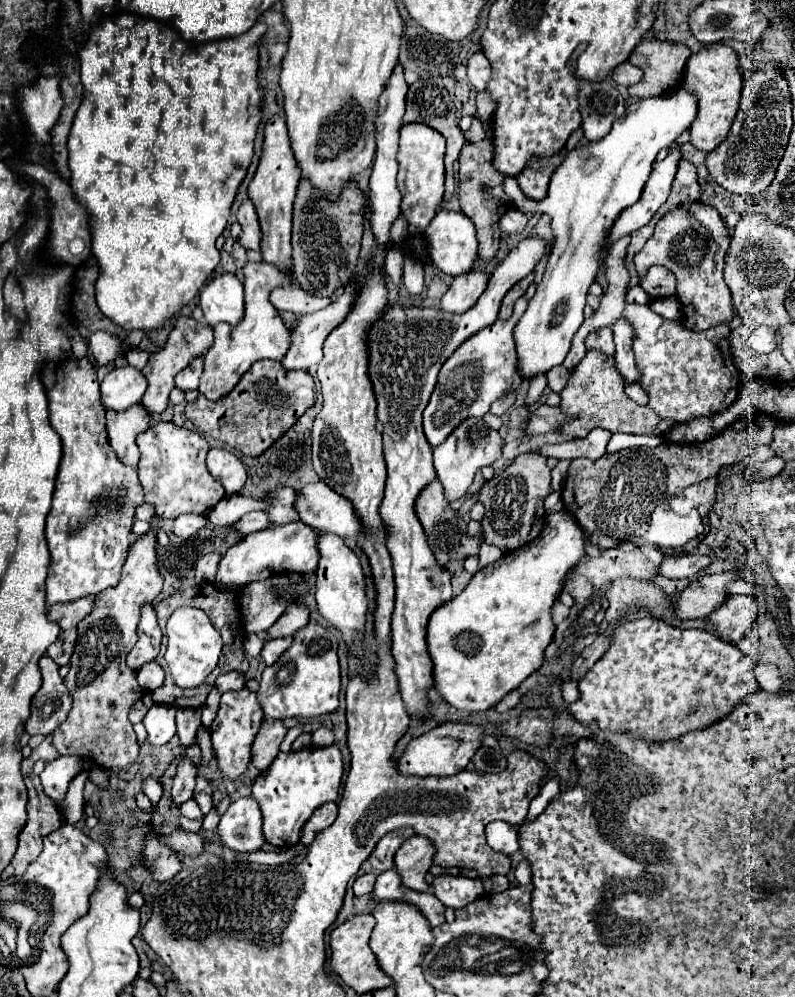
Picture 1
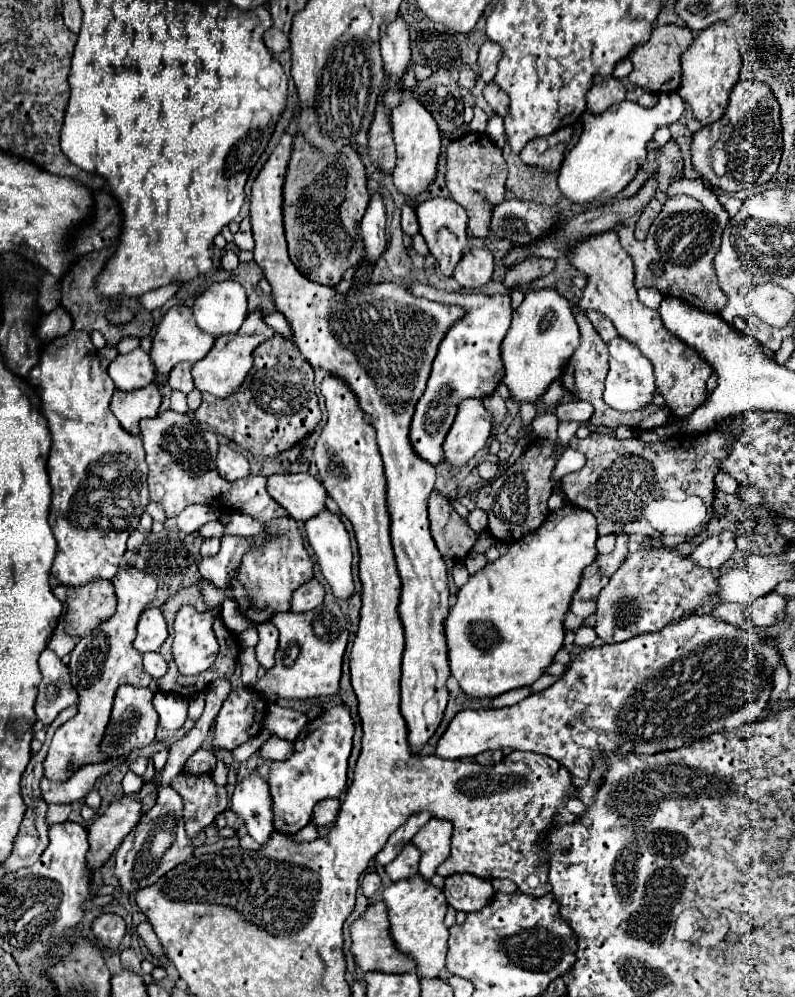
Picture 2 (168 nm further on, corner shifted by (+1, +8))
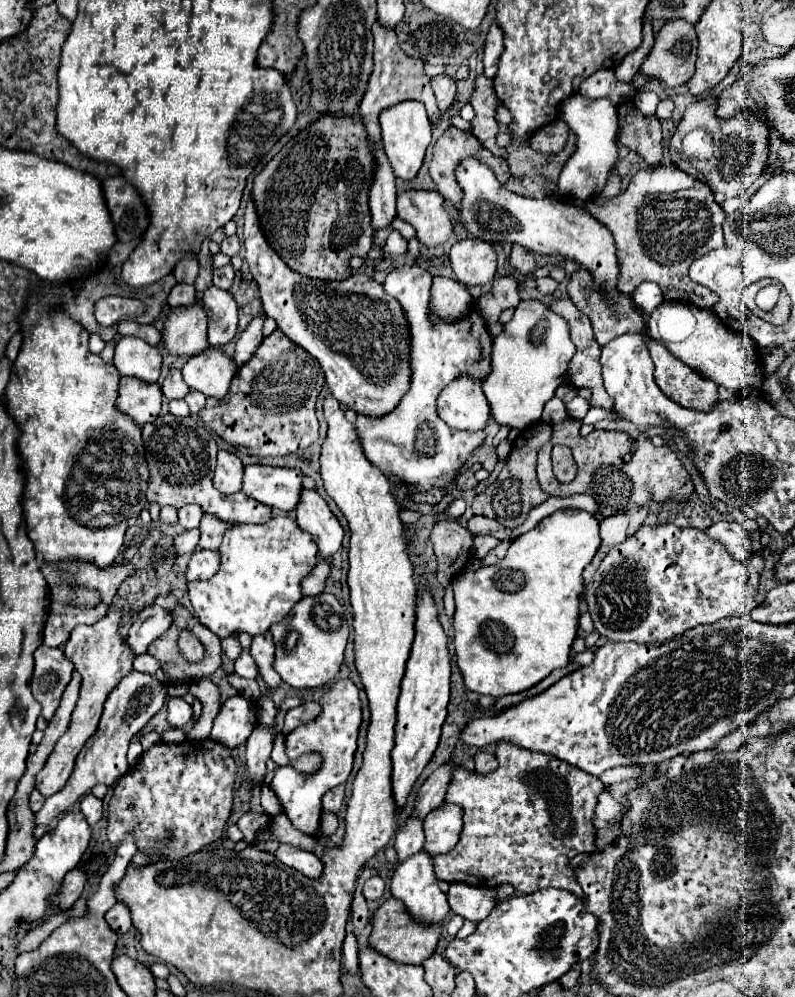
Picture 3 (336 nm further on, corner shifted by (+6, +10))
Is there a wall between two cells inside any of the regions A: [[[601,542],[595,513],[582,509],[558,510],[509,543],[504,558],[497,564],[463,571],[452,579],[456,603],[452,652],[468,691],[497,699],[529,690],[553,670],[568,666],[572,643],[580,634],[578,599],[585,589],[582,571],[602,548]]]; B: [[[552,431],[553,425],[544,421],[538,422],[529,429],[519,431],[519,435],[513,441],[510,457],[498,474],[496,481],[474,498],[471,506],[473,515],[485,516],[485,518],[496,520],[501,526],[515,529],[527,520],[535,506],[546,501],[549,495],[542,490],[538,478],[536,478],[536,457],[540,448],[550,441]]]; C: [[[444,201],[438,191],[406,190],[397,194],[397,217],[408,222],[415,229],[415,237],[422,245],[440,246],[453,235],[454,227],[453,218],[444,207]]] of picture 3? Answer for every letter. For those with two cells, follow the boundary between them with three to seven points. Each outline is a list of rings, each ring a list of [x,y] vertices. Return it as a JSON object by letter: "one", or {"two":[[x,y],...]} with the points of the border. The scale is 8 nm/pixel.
{"A":"one","B":"one","C":"one"}

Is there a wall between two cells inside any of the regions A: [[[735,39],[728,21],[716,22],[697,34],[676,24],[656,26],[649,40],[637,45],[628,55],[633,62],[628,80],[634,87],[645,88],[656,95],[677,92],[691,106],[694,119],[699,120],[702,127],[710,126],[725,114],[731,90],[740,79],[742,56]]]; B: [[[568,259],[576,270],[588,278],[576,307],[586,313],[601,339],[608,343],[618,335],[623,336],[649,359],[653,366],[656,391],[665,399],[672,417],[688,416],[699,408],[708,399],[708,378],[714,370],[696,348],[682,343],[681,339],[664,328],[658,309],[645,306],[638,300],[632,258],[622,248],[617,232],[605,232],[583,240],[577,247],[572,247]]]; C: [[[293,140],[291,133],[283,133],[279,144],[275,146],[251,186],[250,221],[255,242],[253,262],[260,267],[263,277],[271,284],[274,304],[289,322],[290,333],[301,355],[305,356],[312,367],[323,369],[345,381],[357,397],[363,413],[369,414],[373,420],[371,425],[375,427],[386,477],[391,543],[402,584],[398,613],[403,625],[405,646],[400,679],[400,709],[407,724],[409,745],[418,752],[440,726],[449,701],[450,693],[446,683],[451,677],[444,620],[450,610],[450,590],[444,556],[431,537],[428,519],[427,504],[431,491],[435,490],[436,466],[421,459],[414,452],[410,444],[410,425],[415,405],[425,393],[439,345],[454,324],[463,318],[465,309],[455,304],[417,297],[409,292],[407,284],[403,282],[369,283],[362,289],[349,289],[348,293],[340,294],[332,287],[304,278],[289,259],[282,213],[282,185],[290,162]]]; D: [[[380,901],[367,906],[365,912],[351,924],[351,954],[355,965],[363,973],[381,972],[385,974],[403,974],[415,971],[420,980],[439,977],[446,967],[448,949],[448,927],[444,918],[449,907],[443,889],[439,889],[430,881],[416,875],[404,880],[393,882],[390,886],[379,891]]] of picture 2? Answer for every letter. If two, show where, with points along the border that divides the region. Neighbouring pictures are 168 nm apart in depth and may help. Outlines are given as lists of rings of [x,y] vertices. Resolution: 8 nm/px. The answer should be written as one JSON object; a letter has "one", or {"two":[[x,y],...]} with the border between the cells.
{"A":{"two":[[695,34],[692,42],[679,55],[681,74],[676,91]]},"B":{"two":[[586,313],[589,310],[602,313],[612,323],[618,334]]},"C":"one","D":{"two":[[380,901],[385,905],[389,937],[392,943],[410,958],[414,970]]}}

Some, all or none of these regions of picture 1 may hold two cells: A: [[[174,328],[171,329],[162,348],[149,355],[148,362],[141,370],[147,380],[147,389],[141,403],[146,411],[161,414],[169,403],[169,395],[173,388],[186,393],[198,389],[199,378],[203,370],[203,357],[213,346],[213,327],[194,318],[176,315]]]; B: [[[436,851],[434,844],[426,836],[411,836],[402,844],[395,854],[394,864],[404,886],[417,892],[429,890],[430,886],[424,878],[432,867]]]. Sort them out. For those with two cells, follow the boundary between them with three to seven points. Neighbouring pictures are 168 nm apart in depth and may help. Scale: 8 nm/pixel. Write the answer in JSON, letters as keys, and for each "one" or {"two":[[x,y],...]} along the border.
{"A":{"two":[[202,357],[196,357],[173,379],[175,387]]},"B":"one"}

